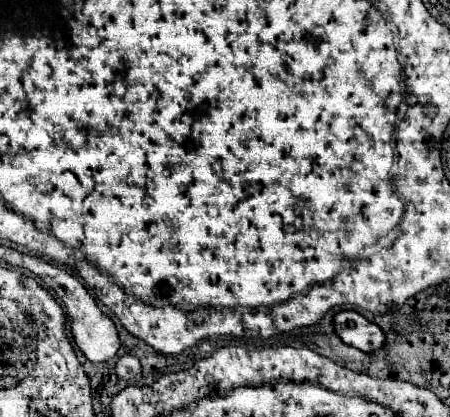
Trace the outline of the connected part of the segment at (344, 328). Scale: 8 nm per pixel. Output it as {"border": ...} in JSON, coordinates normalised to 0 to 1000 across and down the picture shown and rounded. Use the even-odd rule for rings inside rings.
{"border":[[[753,746],[740,760],[740,784],[762,823],[793,832],[811,847],[842,837],[856,818],[851,794],[833,775],[820,775],[807,755],[789,746]]]}

